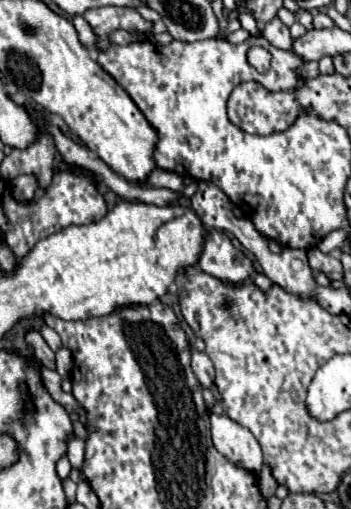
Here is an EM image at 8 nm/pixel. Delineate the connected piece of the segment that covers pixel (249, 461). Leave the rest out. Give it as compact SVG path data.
M210 414L212 442L218 452L222 452L230 462L244 466L258 475L263 466L263 453L252 432L238 422L230 420L226 414Z

